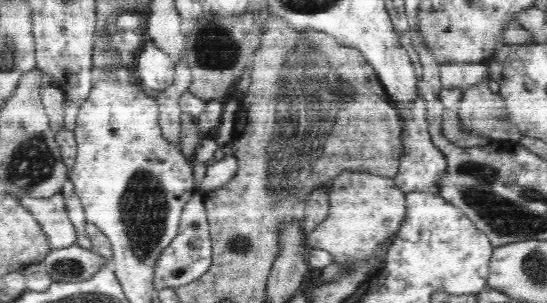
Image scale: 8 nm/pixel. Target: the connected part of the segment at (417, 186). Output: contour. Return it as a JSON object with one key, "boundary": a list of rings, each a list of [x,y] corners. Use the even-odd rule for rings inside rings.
{"boundary":[[[420,97],[417,101],[414,111],[406,111],[406,109],[400,108],[400,112],[404,112],[406,126],[408,126],[408,135],[404,139],[408,152],[401,159],[399,173],[393,178],[393,181],[395,187],[398,187],[402,192],[403,197],[414,192],[441,197],[442,181],[448,175],[448,160],[444,152],[434,145],[434,141],[429,135],[424,100]]]}

